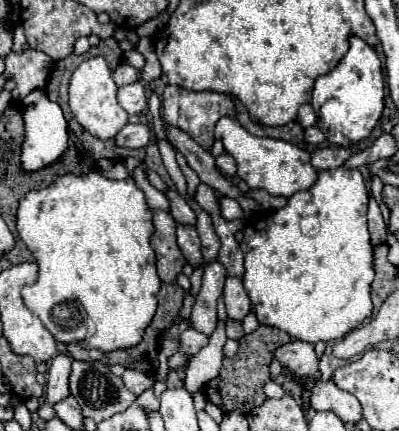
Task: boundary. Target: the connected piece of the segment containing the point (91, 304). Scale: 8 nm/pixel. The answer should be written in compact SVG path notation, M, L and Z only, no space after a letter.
M98 171L80 177L62 175L50 187L30 191L20 201L16 229L26 247L34 253L40 269L38 281L22 289L22 299L56 341L100 349L102 353L128 349L142 341L158 307L156 295L160 291L160 277L150 245L154 233L152 211L132 177L114 181L102 177Z

